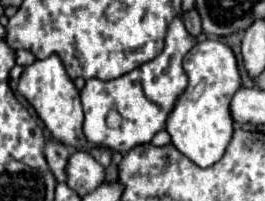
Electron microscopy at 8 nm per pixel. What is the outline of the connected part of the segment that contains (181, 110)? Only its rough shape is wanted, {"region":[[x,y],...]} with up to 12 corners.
{"region":[[198,42],[188,88],[166,120],[172,146],[216,164],[232,138],[240,88],[232,50]]}

